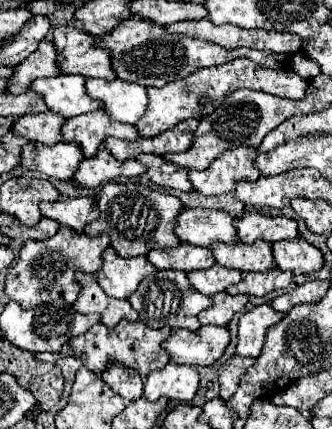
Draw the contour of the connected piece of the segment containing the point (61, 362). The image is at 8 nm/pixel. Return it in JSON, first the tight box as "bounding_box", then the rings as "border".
{"bounding_box":[55,356,83,406],"border":[[[68,356],[58,359],[58,361],[55,362],[55,366],[61,369],[61,372],[66,379],[65,390],[63,390],[63,396],[61,396],[61,406],[65,406],[65,404],[67,404],[69,390],[71,390],[71,386],[73,386],[75,380],[76,372],[83,366],[83,364],[81,364],[80,359],[74,356]]]}

